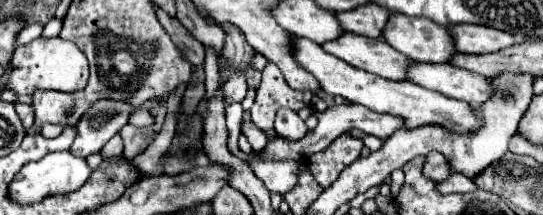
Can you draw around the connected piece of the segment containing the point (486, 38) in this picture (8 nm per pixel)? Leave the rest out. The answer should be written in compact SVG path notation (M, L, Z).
M478 24L448 26L448 32L452 32L456 50L466 54L496 52L514 44L512 34L496 30L496 28L488 28L488 26L478 26Z

